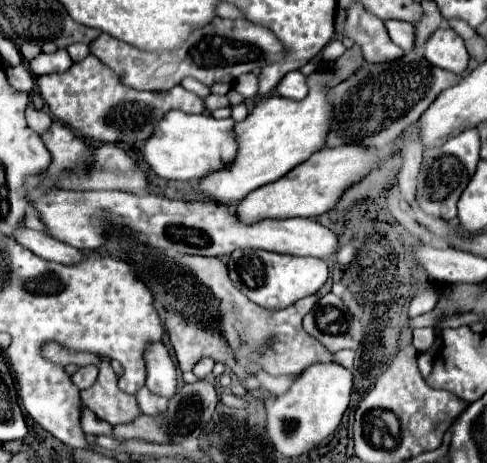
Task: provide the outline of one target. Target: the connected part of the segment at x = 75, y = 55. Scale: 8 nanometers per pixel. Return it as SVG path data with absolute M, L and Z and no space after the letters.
M74 43L74 45L68 47L68 53L70 53L70 57L74 61L80 61L80 59L84 59L84 57L90 55L90 47L84 45L84 43Z

